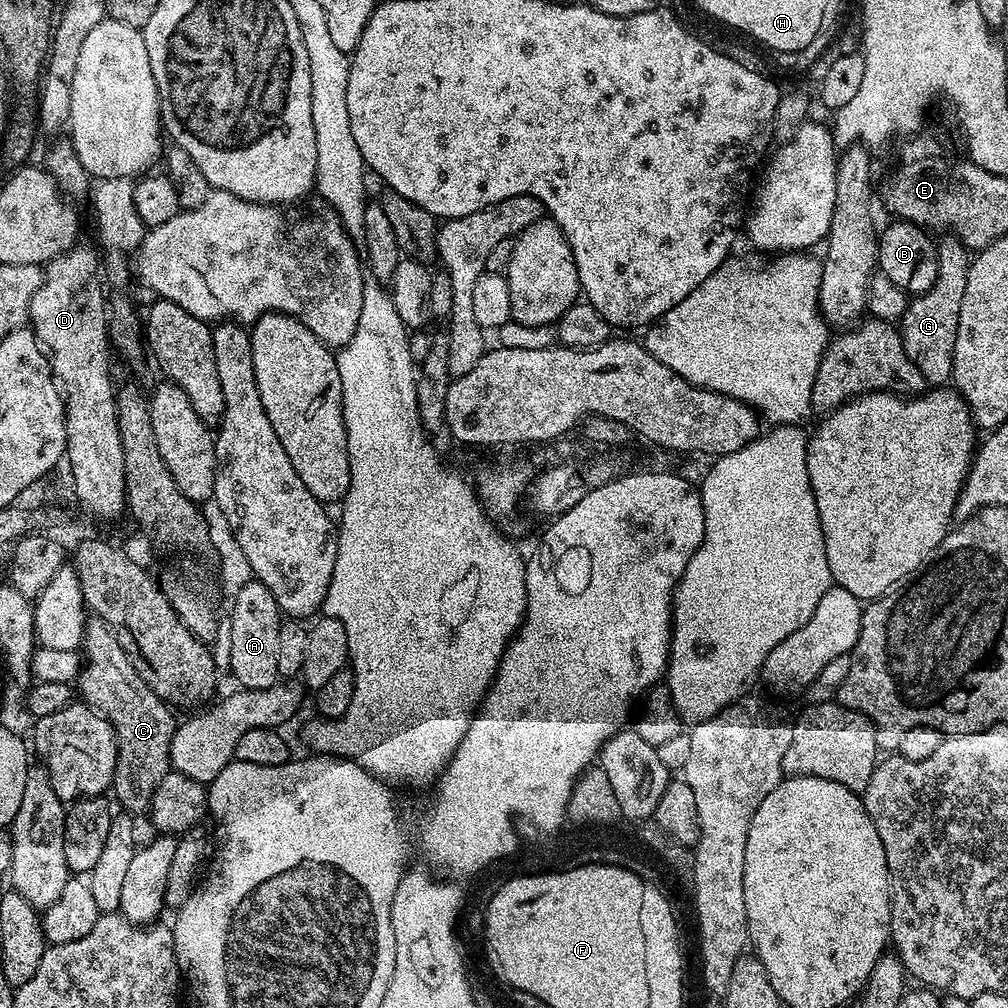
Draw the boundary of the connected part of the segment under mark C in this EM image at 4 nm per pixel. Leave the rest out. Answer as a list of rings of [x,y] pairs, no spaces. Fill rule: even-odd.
[[[95,614],[89,615],[84,622],[78,692],[84,695],[81,696],[83,703],[105,716],[116,731],[116,769],[111,791],[116,792],[119,807],[131,814],[147,813],[158,784],[172,768],[170,746],[178,724],[172,721],[173,709],[154,694],[142,674],[138,674],[112,627]]]

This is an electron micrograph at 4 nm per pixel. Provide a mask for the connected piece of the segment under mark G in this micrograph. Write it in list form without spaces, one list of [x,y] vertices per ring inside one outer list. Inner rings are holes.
[[[948,234],[944,241],[936,244],[936,261],[938,272],[934,278],[934,286],[930,290],[913,295],[908,302],[903,316],[898,321],[898,331],[902,338],[902,346],[906,346],[906,354],[910,354],[910,362],[918,366],[925,381],[932,386],[944,386],[952,379],[952,363],[954,362],[954,338],[958,338],[958,314],[962,314],[962,294],[966,294],[966,278],[970,263],[969,249],[957,236]]]

